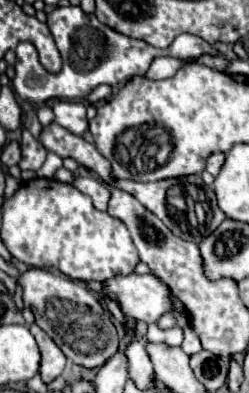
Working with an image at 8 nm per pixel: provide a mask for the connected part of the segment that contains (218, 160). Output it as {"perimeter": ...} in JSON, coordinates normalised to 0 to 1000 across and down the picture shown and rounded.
{"perimeter":[[[859,389],[859,394],[843,394],[843,399],[835,399],[827,435],[835,435],[835,440],[851,440],[851,445],[867,450],[867,445],[884,440],[892,420],[900,420],[900,405],[908,405],[908,394],[900,394],[900,389]]]}

